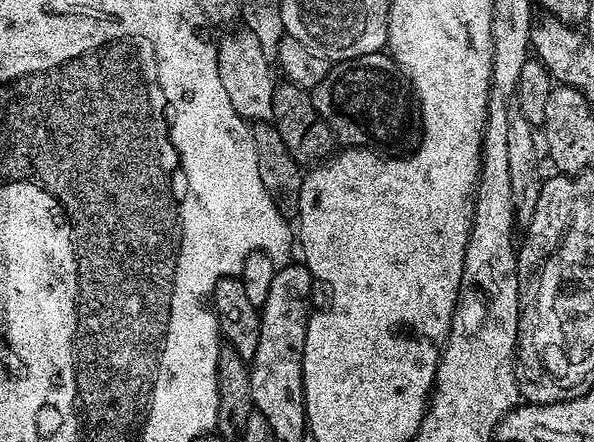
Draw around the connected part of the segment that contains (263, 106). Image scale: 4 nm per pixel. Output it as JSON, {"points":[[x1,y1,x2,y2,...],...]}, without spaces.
{"points":[[235,27,224,33,227,34,217,41,217,71,229,95,229,103,233,103,233,111,237,111,237,115,241,115,248,123,270,122,277,77,269,54,261,49,256,35,251,34,247,28]]}

